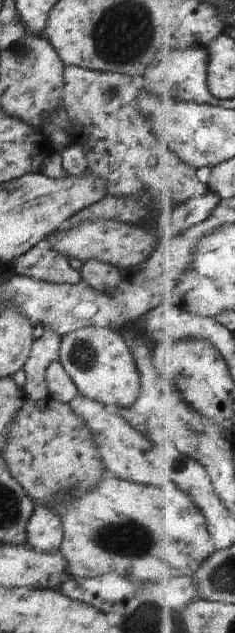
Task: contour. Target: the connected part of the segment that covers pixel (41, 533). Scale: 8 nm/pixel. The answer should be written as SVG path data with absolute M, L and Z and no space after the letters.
M34 504L27 523L26 543L51 555L60 549L63 541L61 519L50 508Z

